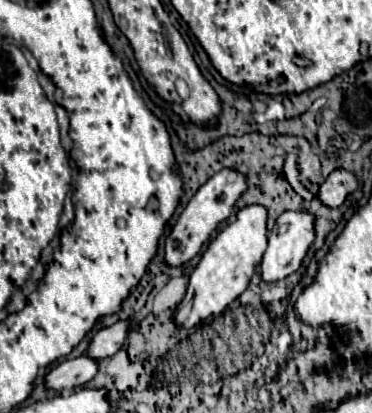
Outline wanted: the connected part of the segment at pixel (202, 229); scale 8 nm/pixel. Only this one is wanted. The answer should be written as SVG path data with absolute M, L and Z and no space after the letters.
M230 168L220 170L204 186L200 186L200 190L190 198L188 206L178 216L176 224L172 226L170 234L164 240L164 262L172 268L178 268L178 266L186 264L188 260L192 260L200 252L204 242L210 238L210 234L218 228L218 224L230 216L236 200L242 196L246 186L248 186L246 176L242 176L240 172L230 170Z

